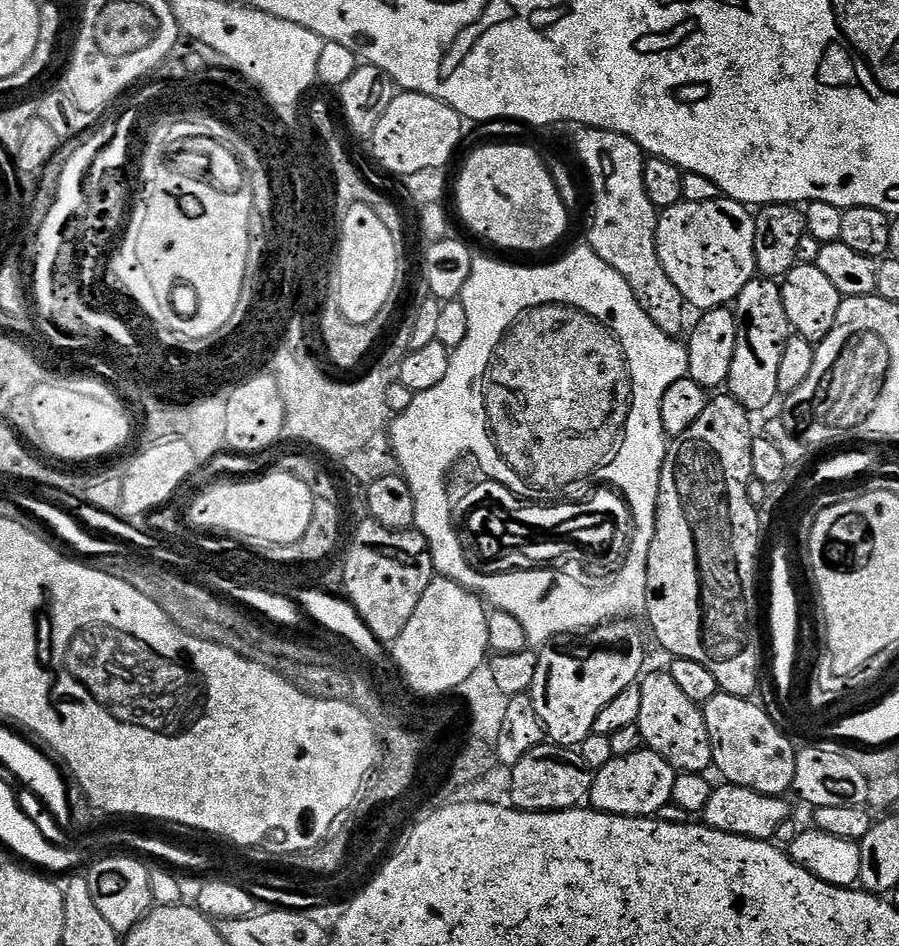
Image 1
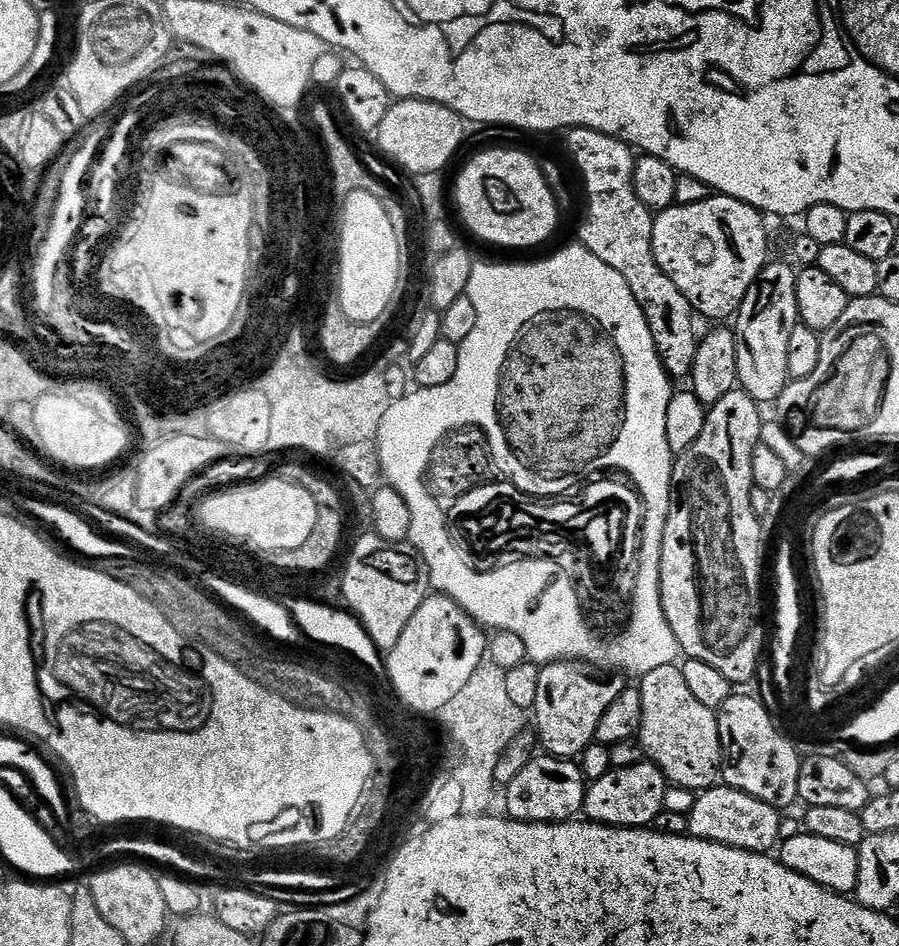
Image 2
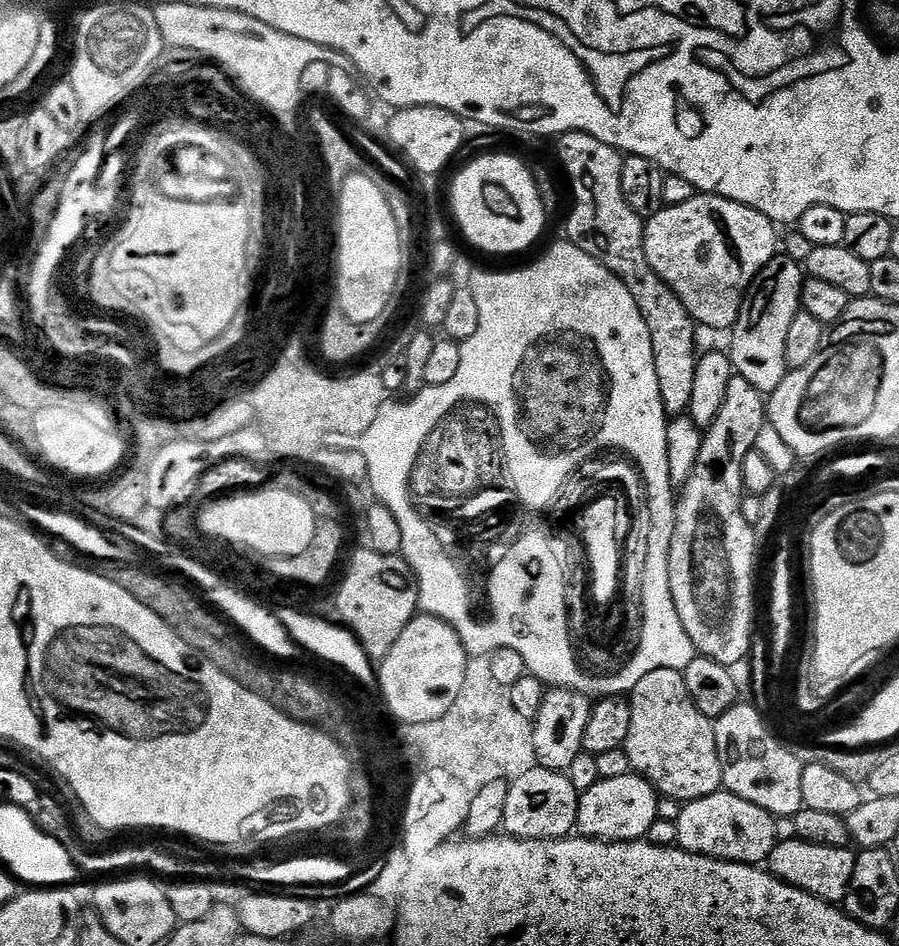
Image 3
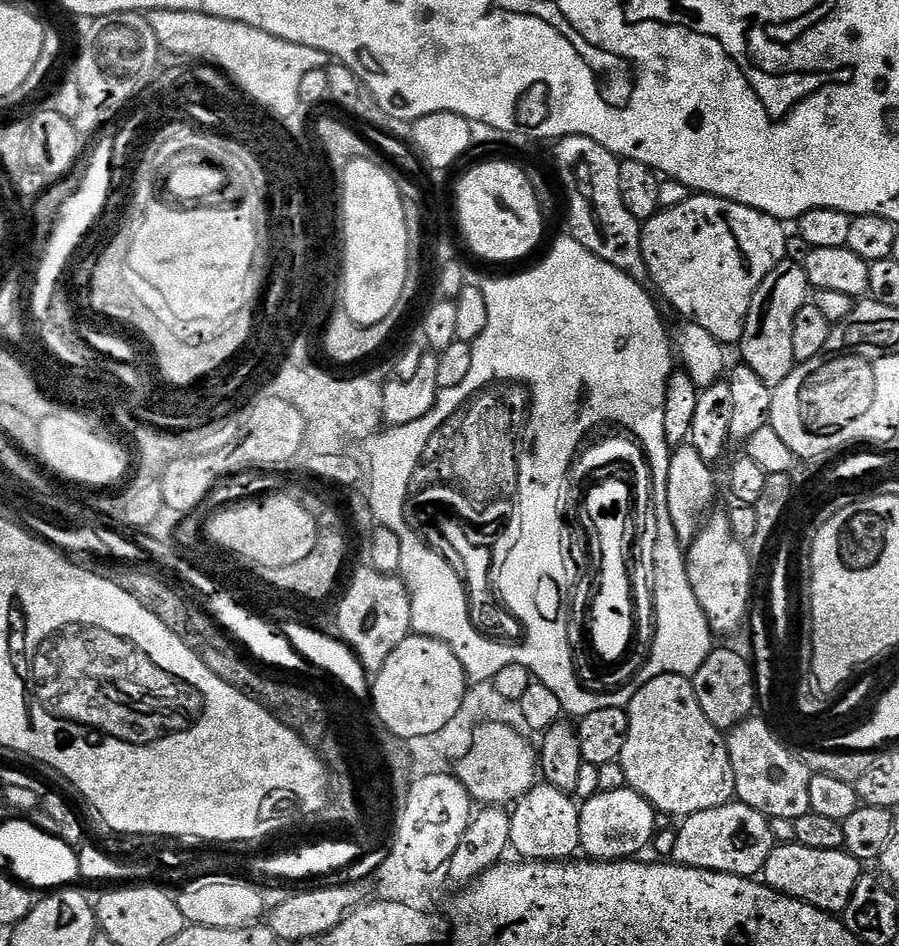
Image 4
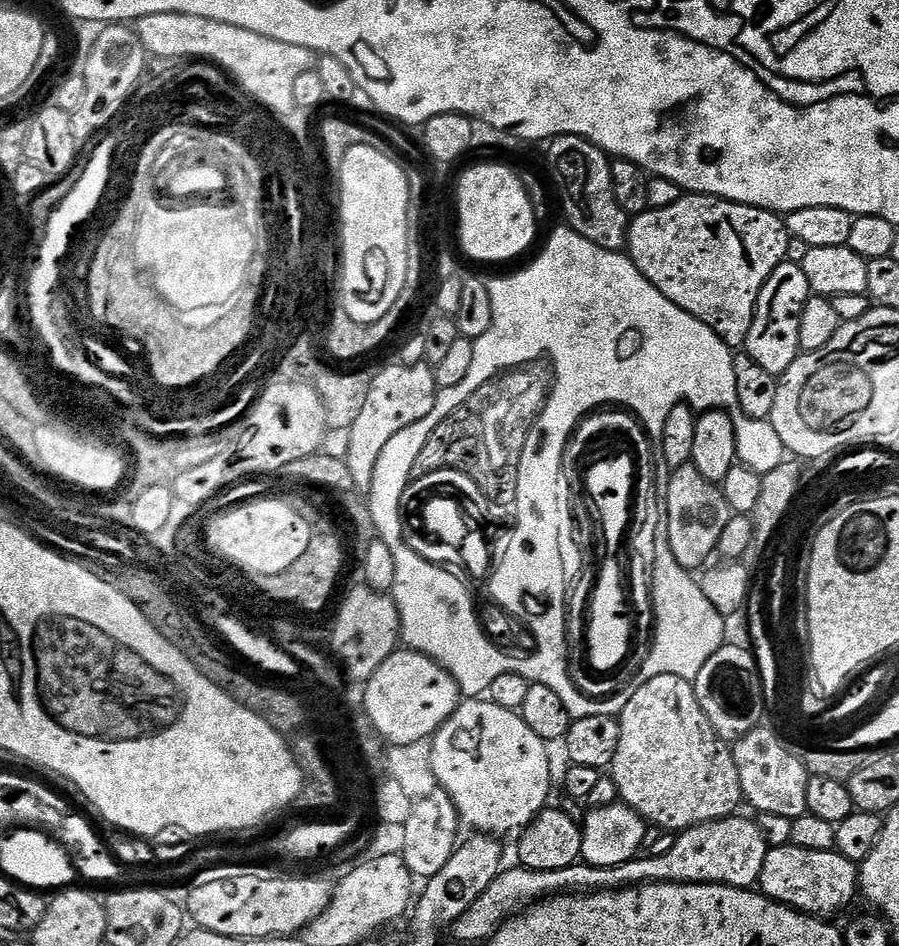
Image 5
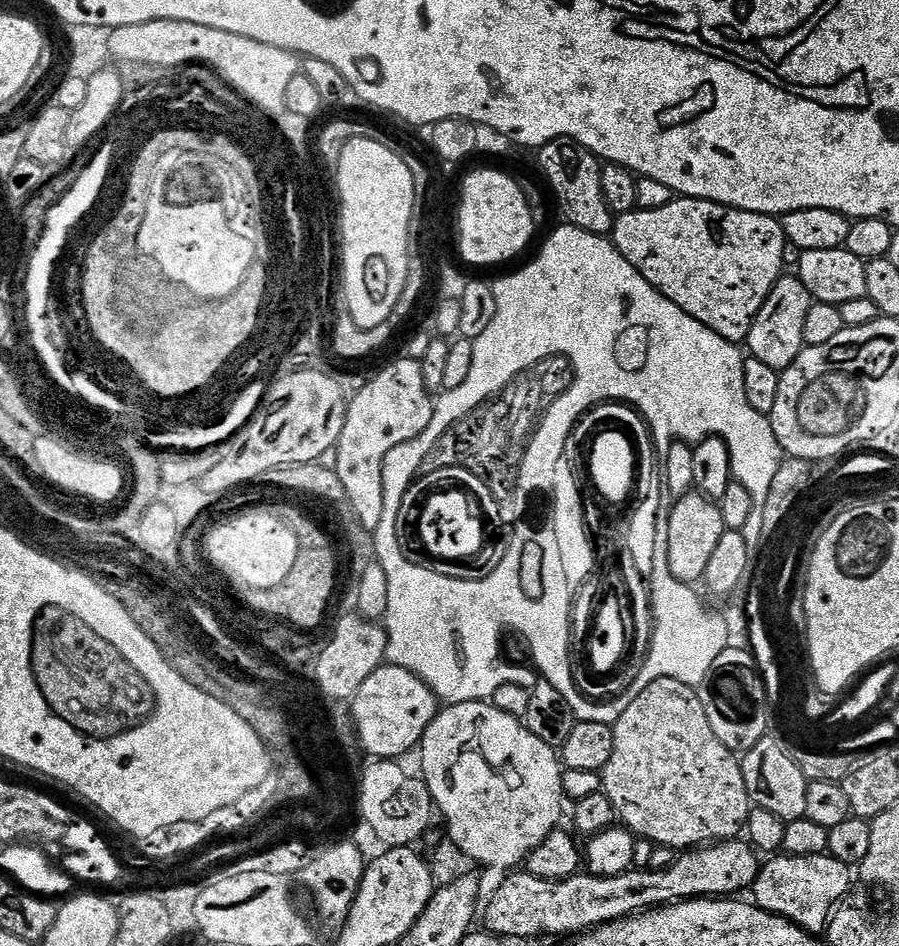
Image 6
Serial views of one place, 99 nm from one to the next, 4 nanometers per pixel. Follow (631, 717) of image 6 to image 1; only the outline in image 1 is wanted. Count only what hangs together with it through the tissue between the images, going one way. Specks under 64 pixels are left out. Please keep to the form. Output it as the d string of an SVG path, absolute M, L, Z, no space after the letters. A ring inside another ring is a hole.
M671 671L650 672L643 677L640 684L642 714L639 725L645 745L653 752L662 754L662 758L666 758L666 762L670 762L677 773L707 773L707 768L711 769L713 762L703 707L686 698L686 693L678 687L678 682L674 682Z

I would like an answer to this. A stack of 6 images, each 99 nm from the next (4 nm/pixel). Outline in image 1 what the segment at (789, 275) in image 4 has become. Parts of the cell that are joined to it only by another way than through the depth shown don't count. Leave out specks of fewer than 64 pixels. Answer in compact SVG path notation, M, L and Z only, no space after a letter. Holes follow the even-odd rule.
M754 278L737 294L734 311L738 338L726 392L750 414L764 412L781 395L778 390L778 365L782 363L782 350L786 350L788 337L793 335L786 318L786 306L782 306L780 284L775 279Z

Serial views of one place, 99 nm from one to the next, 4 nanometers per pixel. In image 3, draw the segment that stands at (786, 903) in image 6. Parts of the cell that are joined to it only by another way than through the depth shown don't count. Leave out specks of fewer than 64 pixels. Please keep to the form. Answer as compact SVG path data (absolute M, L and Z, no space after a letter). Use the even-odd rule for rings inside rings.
M805 840L778 842L766 861L767 871L782 882L816 896L827 904L839 905L850 890L854 878L857 853L852 848L835 848L834 846L814 846Z

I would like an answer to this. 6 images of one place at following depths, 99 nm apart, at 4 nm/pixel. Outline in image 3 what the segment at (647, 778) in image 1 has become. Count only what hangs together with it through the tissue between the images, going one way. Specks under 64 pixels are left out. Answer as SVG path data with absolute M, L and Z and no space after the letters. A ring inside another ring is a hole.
M629 774L622 778L599 779L590 790L580 793L576 828L581 836L611 844L642 840L658 818L660 802L656 787L645 776Z

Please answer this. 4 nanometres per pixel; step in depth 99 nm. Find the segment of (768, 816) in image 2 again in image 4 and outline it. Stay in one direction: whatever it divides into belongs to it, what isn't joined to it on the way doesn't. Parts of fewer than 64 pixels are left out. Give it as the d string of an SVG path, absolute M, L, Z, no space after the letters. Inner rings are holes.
M739 802L714 806L714 810L698 810L698 814L683 817L681 824L676 828L671 859L698 870L756 878L763 873L766 858L777 845L768 817Z

